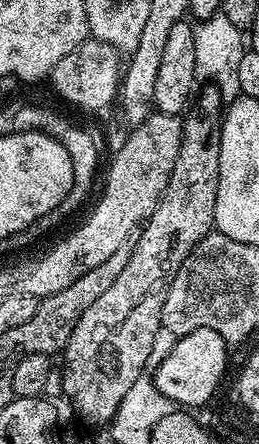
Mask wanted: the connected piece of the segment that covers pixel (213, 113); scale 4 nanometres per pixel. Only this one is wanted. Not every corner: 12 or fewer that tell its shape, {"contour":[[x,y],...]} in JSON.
{"contour":[[221,93],[182,119],[166,194],[84,309],[62,391],[109,424],[147,370],[164,297],[214,227]]}

